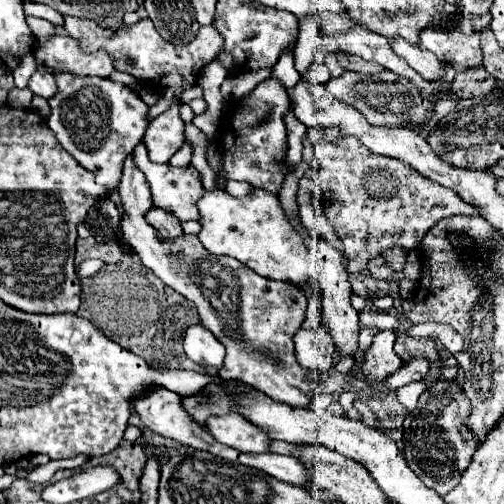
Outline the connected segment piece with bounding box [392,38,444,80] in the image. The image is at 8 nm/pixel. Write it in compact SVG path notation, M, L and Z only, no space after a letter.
M394 38L392 40L392 50L404 58L422 78L426 80L440 80L444 70L442 70L442 64L440 60L430 54L430 52L422 52L418 46L412 46L408 44L404 38Z

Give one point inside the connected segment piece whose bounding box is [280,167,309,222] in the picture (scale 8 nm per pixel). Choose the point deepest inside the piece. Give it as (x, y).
(288, 193)

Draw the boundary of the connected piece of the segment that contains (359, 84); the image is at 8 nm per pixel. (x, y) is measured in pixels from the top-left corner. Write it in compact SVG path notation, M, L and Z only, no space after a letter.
M344 72L340 78L332 78L326 88L342 102L358 108L366 116L366 120L376 126L380 124L390 128L406 128L408 124L428 122L428 116L434 116L434 102L424 98L424 94L414 84L410 84L408 78L402 76L394 76L394 80L372 82L372 76L360 72Z

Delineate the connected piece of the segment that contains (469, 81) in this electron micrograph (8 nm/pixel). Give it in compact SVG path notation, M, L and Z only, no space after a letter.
M474 66L456 74L452 88L458 98L472 98L472 96L484 96L492 92L494 84L496 80L484 70L484 66Z

